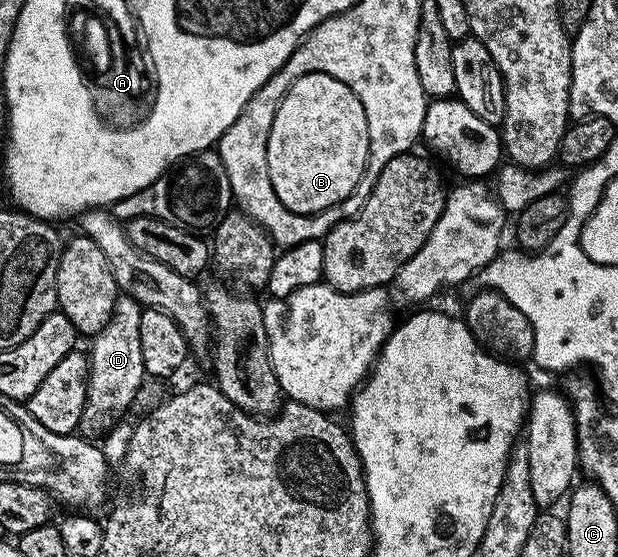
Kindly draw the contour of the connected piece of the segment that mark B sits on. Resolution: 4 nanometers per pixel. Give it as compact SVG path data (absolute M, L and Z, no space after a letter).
M327 75L322 77L304 77L294 87L292 93L286 99L286 105L282 105L276 125L272 125L274 135L274 155L282 153L282 161L290 163L290 183L286 186L290 195L298 203L298 211L313 219L322 219L322 215L329 210L339 208L349 203L356 197L357 189L361 182L368 177L369 168L372 166L373 140L362 137L362 115L356 111L362 107L362 103L356 103L356 97L349 93L342 95L342 86L338 79L332 79Z

